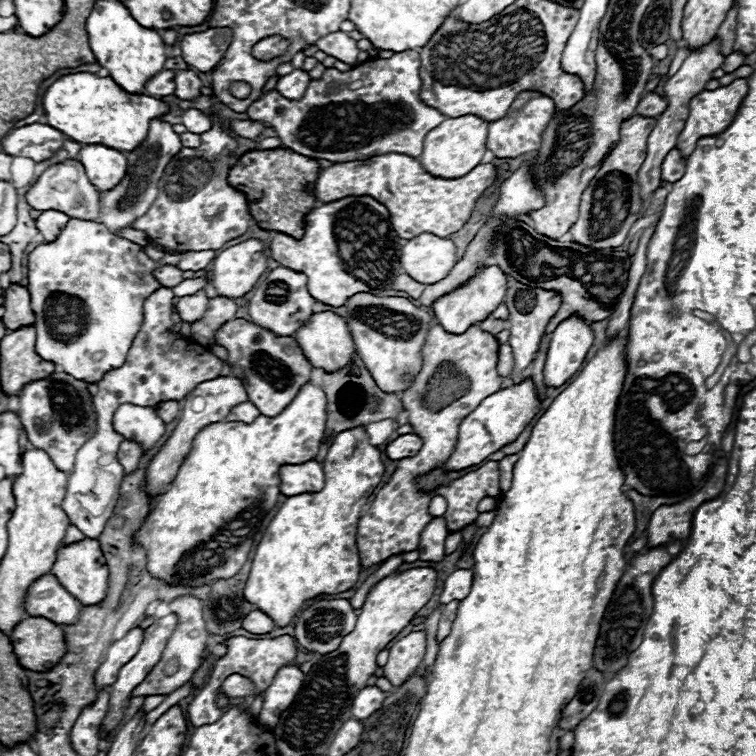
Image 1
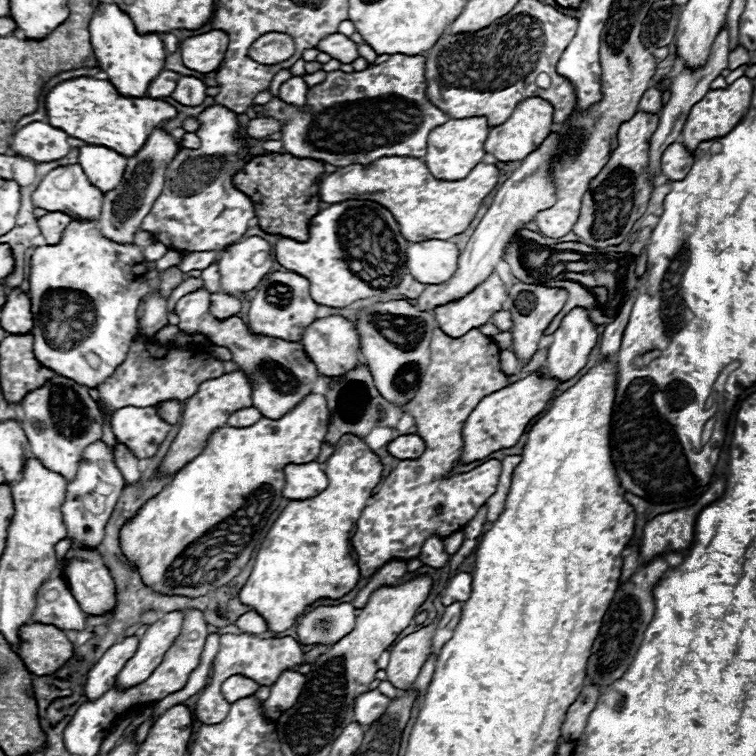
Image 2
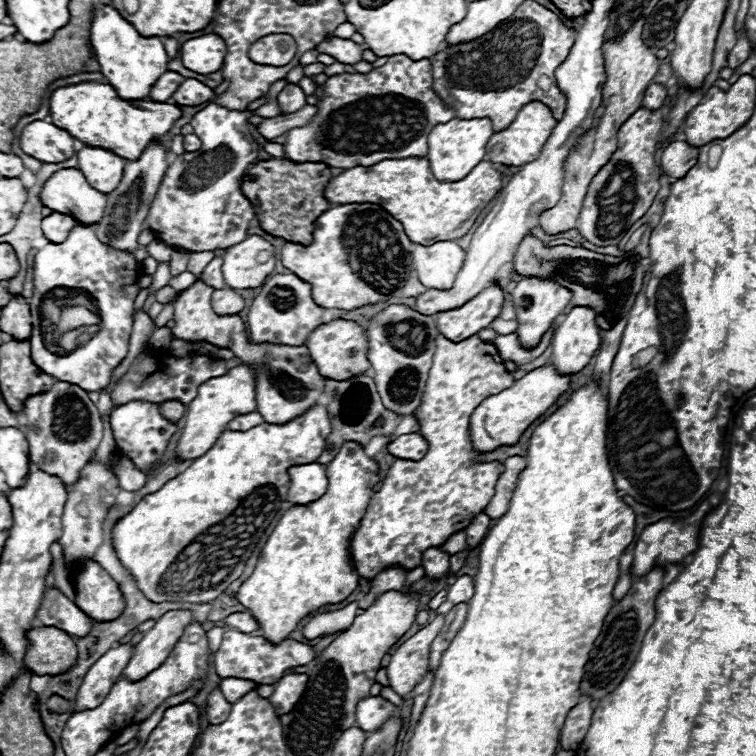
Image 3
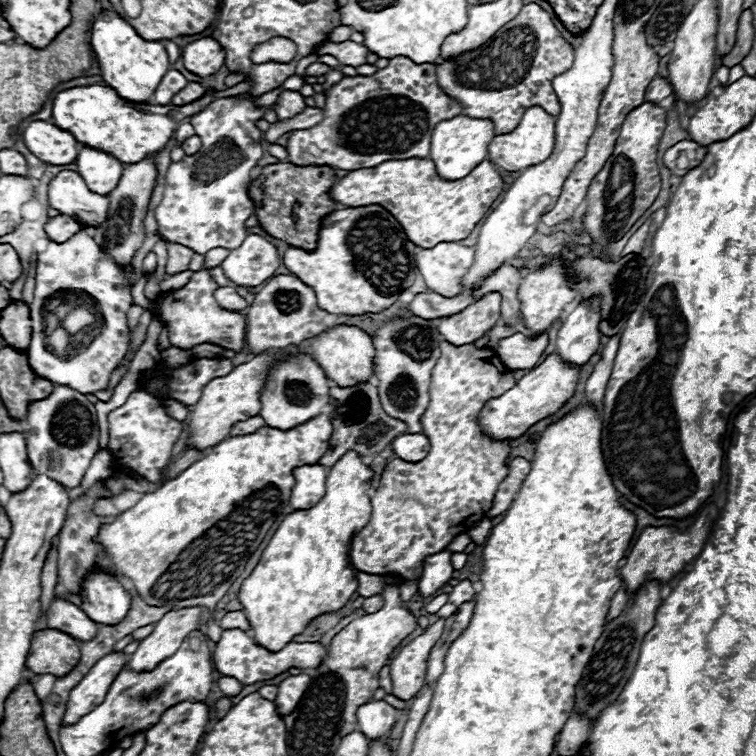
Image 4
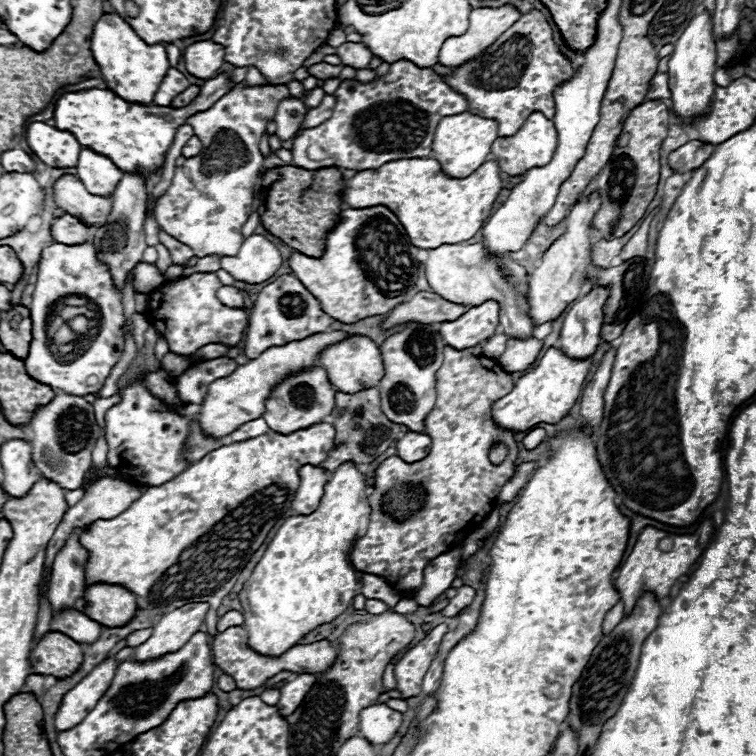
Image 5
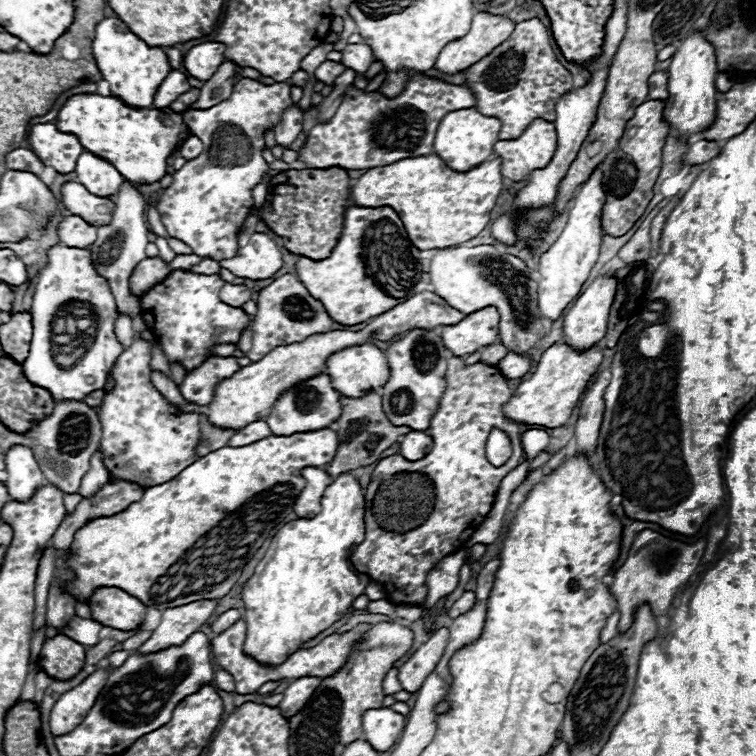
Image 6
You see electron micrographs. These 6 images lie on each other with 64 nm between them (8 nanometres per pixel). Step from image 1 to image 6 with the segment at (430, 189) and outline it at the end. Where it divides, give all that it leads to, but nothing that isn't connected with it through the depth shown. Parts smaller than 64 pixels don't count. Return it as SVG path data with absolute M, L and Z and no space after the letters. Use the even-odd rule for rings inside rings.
M438 154L404 158L362 174L352 186L358 206L390 206L398 212L408 238L420 250L458 246L478 236L490 222L490 212L502 192L502 160L486 160L468 172L456 172Z

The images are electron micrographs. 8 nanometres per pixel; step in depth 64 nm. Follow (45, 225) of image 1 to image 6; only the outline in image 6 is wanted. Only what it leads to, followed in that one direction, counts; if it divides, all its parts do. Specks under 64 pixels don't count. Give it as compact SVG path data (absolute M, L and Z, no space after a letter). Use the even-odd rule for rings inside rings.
M66 216L58 224L58 236L62 244L70 248L86 248L96 242L96 226L88 224L80 216Z

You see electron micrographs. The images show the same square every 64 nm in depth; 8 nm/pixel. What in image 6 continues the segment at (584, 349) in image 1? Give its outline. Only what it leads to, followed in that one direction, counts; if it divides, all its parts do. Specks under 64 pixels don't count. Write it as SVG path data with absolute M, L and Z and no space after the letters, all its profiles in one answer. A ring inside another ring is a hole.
M608 272L608 274L604 274L604 276L594 278L594 280L580 292L580 296L578 296L576 302L574 302L574 306L568 310L568 314L566 314L566 318L564 318L564 340L566 340L572 348L584 350L584 348L590 348L592 344L596 344L598 340L604 338L604 334L606 334L606 324L608 324L608 314L610 314L610 308L612 308L616 290L618 290L618 278L614 276L614 272Z

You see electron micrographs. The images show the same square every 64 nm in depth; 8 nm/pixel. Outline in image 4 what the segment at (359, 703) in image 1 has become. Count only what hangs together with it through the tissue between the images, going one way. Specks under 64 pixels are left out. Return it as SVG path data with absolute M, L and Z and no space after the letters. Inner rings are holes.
M384 700L368 702L368 704L360 706L360 710L356 712L360 732L368 740L386 738L396 724L396 714L398 714L398 710L392 708L390 704L386 704Z

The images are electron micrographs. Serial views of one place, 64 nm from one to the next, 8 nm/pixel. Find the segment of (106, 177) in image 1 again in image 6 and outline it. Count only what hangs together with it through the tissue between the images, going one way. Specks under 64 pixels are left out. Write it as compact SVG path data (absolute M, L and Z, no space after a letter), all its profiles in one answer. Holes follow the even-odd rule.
M92 152L80 154L74 172L82 186L86 186L92 194L100 194L104 198L116 194L124 182L120 172L110 162L94 156Z

